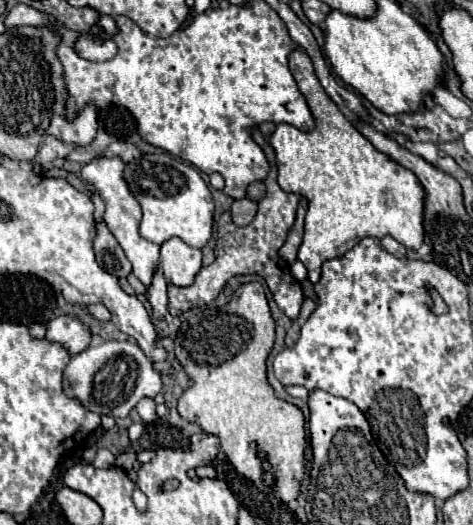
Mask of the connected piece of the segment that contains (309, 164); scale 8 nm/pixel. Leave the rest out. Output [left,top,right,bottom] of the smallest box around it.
[268,48,424,280]

